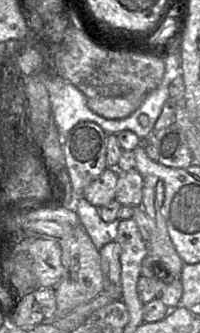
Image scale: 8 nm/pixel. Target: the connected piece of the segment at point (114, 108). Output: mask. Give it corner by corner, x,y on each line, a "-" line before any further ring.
131,92
122,97
87,98
87,106
105,119
118,120
129,117
137,110
146,95
144,92

